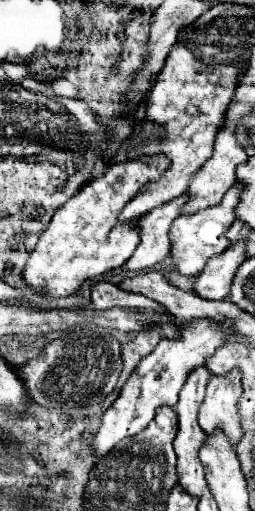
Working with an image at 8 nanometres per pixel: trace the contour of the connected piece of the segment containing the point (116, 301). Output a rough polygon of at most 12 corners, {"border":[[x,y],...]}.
{"border":[[106,281],[92,283],[92,309],[144,307],[164,311],[152,299],[124,293]]}

